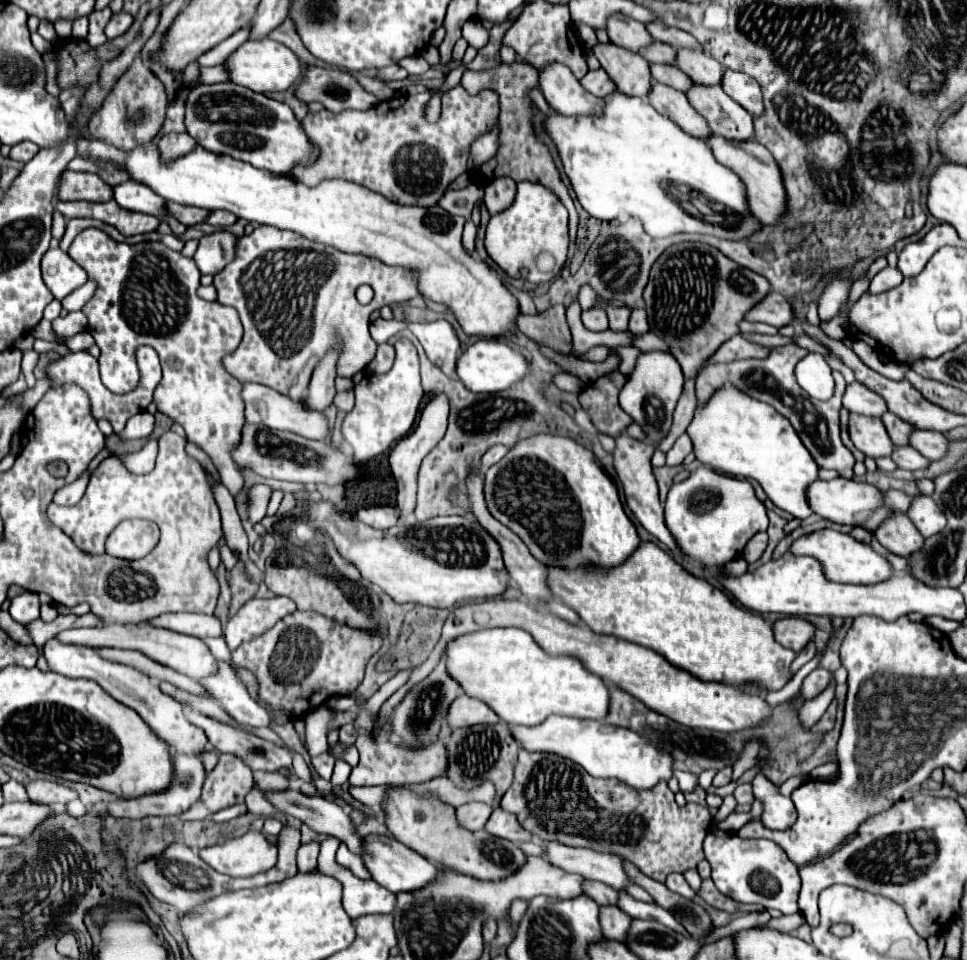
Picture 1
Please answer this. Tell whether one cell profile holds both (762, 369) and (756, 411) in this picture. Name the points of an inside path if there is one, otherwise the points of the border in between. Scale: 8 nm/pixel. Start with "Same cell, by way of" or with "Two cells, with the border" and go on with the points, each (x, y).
Two cells, with the border (720, 390), (726, 384), (733, 385), (737, 390), (748, 394), (748, 397), (759, 399), (761, 402), (771, 405), (779, 414), (787, 418), (793, 427)

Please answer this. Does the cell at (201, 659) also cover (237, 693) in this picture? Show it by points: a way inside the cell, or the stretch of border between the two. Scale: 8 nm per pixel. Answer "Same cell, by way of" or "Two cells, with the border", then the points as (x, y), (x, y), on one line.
Two cells, with the border (198, 681), (201, 678), (207, 677), (208, 675), (211, 675), (213, 672), (216, 672), (216, 660)

